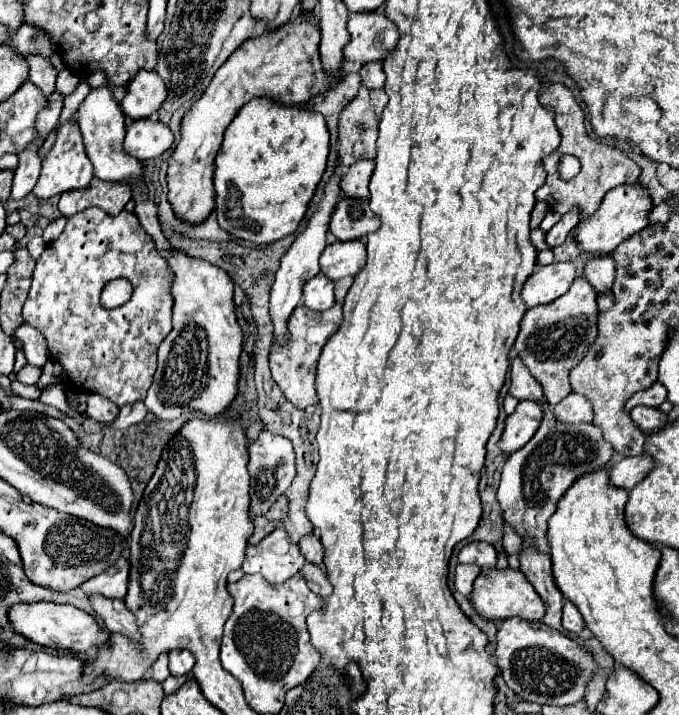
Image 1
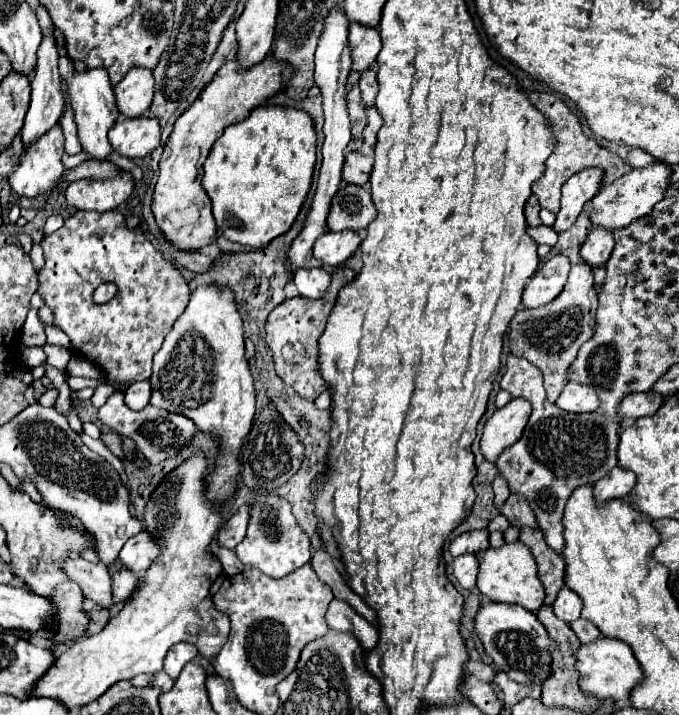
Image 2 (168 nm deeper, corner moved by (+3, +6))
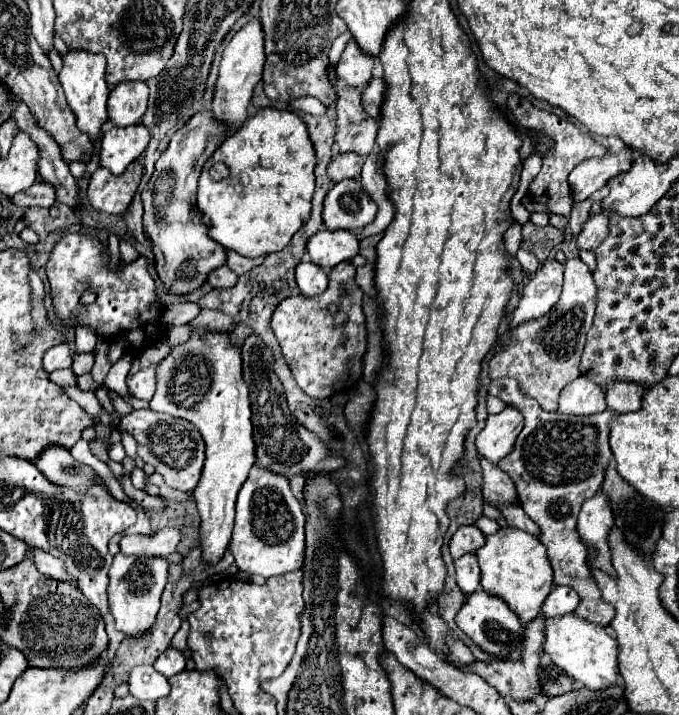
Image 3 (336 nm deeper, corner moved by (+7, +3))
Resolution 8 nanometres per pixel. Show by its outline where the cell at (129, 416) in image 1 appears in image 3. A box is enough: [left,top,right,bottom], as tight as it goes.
[126,365,156,401]

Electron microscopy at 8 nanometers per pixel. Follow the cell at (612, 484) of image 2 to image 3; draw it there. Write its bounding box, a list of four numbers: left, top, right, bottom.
[578,491,614,573]

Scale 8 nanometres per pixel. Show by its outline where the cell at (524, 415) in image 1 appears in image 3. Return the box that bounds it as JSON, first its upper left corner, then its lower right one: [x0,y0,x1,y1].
[476,407,524,465]

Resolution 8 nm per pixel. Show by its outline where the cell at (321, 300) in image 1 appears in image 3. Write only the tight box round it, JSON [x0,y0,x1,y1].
[296,261,328,297]

